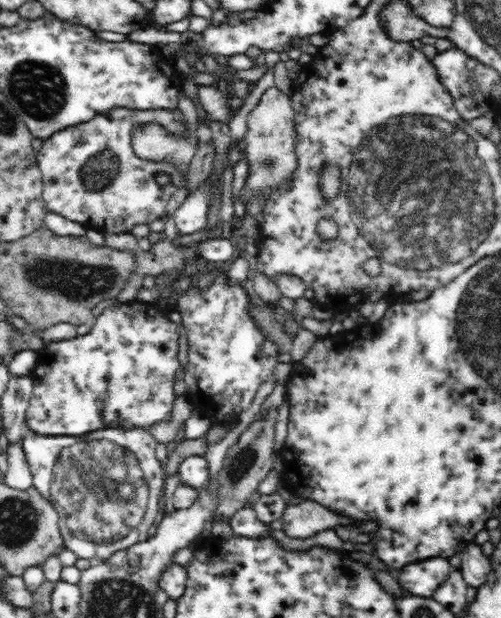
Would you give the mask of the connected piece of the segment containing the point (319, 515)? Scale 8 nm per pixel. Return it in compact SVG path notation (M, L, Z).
M301 500L298 504L288 505L282 515L282 531L293 539L305 539L338 525L355 528L360 525L351 517L336 514L317 501Z

